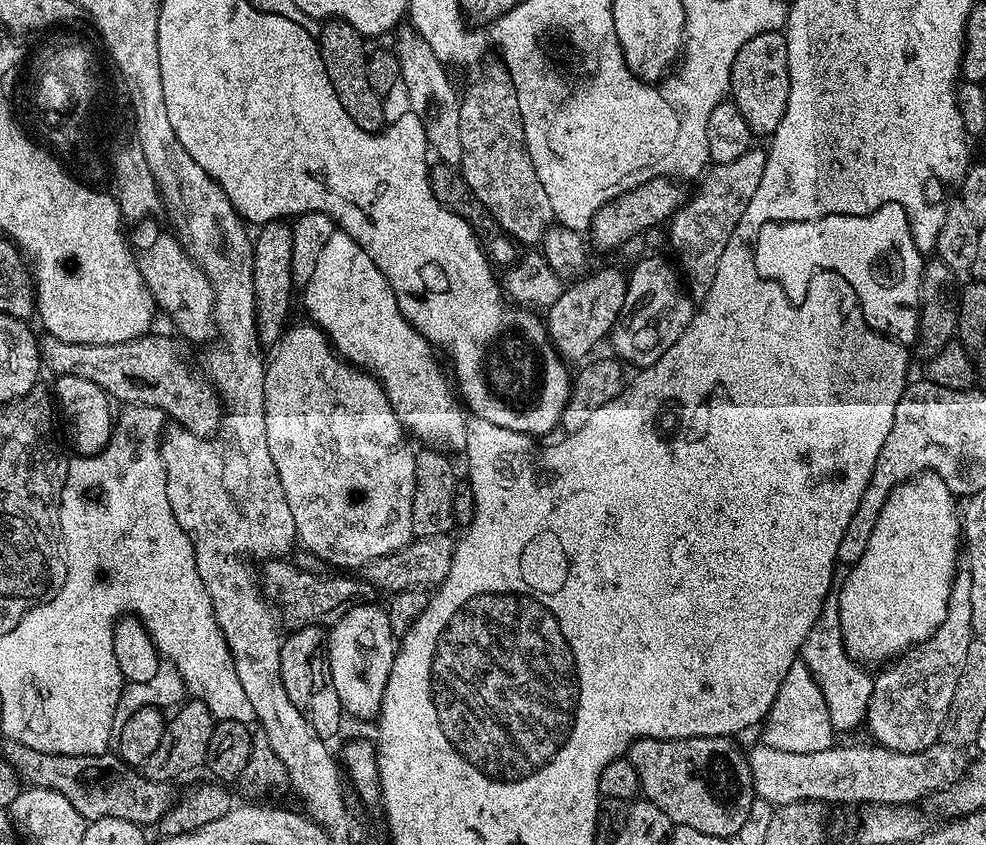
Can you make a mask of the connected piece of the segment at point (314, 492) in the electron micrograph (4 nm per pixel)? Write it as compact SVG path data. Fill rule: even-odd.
M315 323L300 324L297 328L289 327L278 341L276 357L267 361L264 370L264 397L266 398L266 443L270 445L270 458L278 469L278 478L282 478L282 490L294 514L297 541L305 544L320 560L334 564L338 570L360 570L371 560L394 554L399 548L405 548L414 539L412 531L412 507L414 506L414 462L416 452L408 445L406 429L400 422L400 413L392 409L384 386L371 371L363 367L355 368L337 349L327 332Z

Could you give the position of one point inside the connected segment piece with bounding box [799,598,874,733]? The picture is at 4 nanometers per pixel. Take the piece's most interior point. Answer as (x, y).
(847, 686)

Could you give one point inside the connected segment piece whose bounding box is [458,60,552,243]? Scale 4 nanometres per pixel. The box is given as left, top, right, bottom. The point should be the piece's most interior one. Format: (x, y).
(495, 163)

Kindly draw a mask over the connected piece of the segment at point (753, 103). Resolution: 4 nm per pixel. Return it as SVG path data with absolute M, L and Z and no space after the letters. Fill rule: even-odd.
M783 31L754 34L738 50L732 63L730 99L738 106L746 126L750 126L753 137L771 137L786 114L786 98L790 98L790 74L788 73L788 43Z

